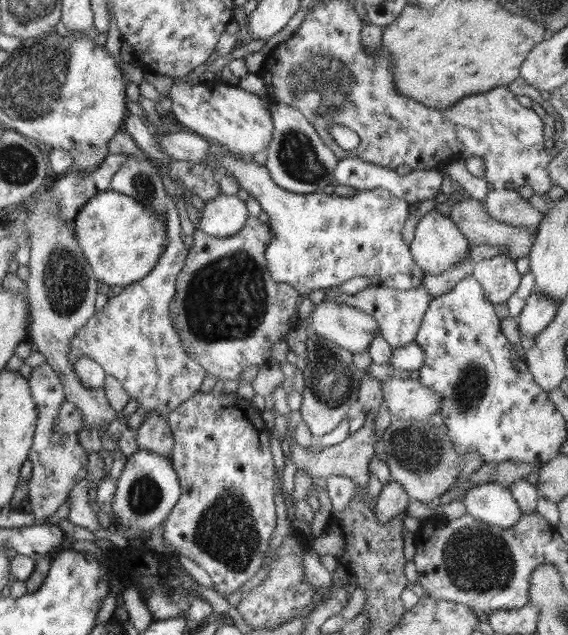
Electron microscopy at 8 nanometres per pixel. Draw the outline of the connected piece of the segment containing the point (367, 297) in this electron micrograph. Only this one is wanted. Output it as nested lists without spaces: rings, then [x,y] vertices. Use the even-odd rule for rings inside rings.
[[[423,285],[407,290],[371,286],[356,295],[338,294],[340,303],[355,307],[374,317],[379,327],[379,333],[391,345],[392,349],[414,341],[432,298]]]

